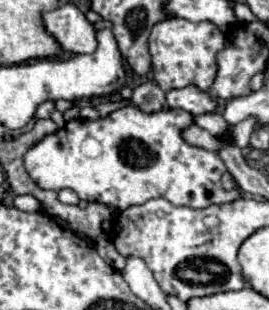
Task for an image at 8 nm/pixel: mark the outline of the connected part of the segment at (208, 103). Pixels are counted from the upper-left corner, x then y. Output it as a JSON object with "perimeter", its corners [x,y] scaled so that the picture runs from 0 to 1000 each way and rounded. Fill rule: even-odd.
{"perimeter":[[[688,277],[665,290],[636,290],[621,303],[621,342],[628,348],[673,348],[695,355],[717,374],[740,368],[792,368],[807,361],[807,329],[777,297],[747,297],[732,277]]]}

